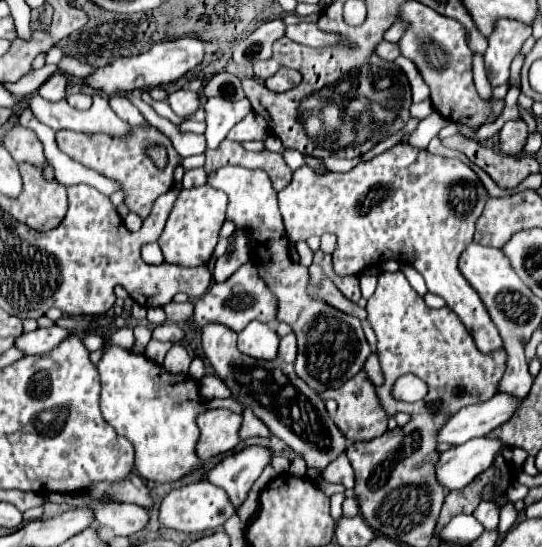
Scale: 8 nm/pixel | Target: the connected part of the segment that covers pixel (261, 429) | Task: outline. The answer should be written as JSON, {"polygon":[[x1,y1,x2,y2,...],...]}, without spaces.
{"polygon":[[248,407,244,411,244,423,242,423,242,429,240,429,240,435,242,439,248,439,248,437,270,437,270,429,252,413,252,409]]}

